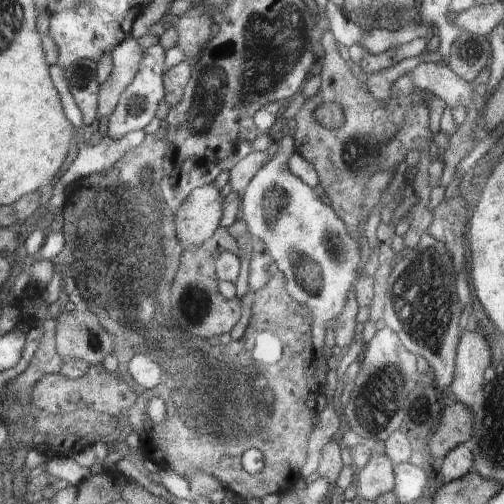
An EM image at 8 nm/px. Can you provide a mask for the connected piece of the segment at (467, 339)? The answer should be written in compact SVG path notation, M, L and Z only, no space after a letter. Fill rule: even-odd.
M464 330L462 338L458 340L457 373L450 385L457 401L472 404L474 392L484 384L484 370L490 366L492 352L486 344L484 336L478 332Z

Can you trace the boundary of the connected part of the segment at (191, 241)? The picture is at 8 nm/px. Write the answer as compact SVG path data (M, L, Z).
M214 183L203 185L189 194L188 199L178 208L177 230L178 238L185 241L188 247L198 247L209 241L220 227L223 199L221 190Z

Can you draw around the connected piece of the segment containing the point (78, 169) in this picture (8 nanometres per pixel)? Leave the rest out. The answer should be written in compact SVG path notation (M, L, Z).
M144 130L131 131L120 139L104 137L96 145L81 144L78 156L74 158L70 168L54 183L54 191L49 200L48 211L53 214L64 211L63 197L68 185L74 185L77 181L97 173L107 173L125 155L138 148L145 140L145 136Z

